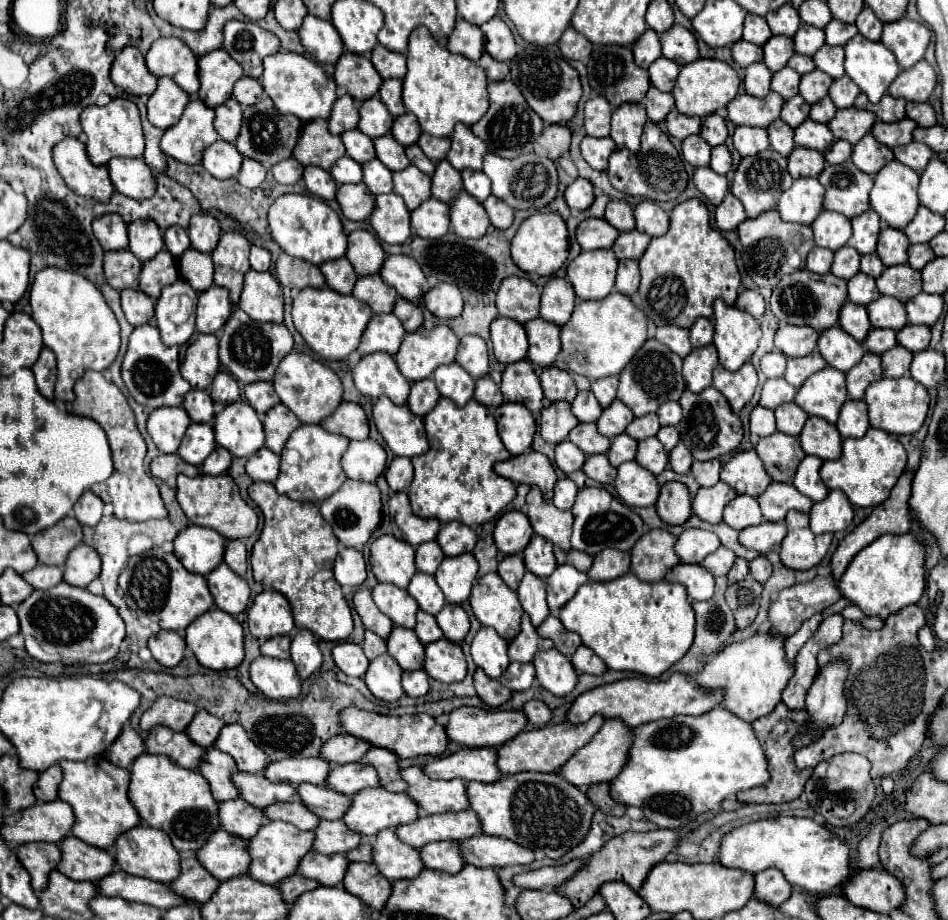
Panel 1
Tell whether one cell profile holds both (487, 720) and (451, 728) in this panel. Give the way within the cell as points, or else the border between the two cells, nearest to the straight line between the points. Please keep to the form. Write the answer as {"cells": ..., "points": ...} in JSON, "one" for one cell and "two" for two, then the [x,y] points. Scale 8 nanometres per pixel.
{"cells":"one","points":[[468,732]]}

